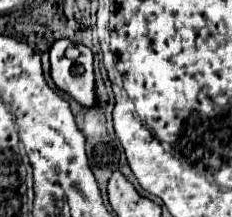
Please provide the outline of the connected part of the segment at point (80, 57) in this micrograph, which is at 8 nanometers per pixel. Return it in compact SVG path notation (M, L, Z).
M68 39L56 41L50 49L52 81L82 107L94 107L98 103L92 63L92 51L84 45L74 45Z

